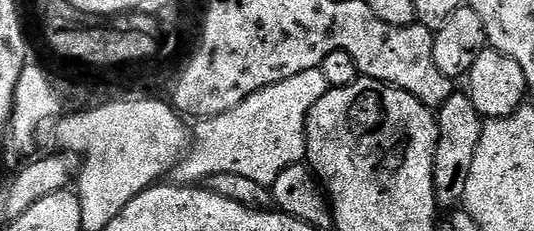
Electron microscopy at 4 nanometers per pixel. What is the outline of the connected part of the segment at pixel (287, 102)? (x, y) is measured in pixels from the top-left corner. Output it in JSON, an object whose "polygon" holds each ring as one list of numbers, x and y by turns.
{"polygon":[[314,67,305,69,305,73,297,73,297,77,289,77,289,81,277,81,277,85,269,85,241,101,233,109,211,119,198,120,193,127,193,138,179,164,173,168,170,178,179,185,199,185,217,173,238,173,241,177,250,177,261,185,270,187,289,169,289,165,297,165,307,158,306,121,307,114,313,109,321,97,329,90,322,69]]}

